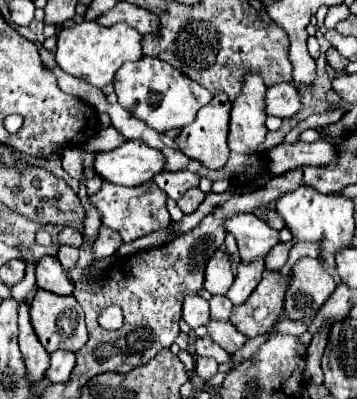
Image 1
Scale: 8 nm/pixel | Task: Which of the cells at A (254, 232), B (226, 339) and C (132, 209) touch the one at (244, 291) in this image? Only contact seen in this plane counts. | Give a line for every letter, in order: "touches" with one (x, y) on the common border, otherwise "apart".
A: touches (253, 261)
B: apart
C: apart

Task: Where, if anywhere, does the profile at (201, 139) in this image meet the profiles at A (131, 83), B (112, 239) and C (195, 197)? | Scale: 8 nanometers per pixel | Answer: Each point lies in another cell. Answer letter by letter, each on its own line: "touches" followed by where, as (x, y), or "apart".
A: touches (197, 113)
B: apart
C: apart

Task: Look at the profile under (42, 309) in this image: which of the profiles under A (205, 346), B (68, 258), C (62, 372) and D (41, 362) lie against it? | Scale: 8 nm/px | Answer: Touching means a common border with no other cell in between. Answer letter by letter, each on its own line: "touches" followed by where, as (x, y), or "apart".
A: apart
B: apart
C: touches (63, 349)
D: touches (35, 331)

